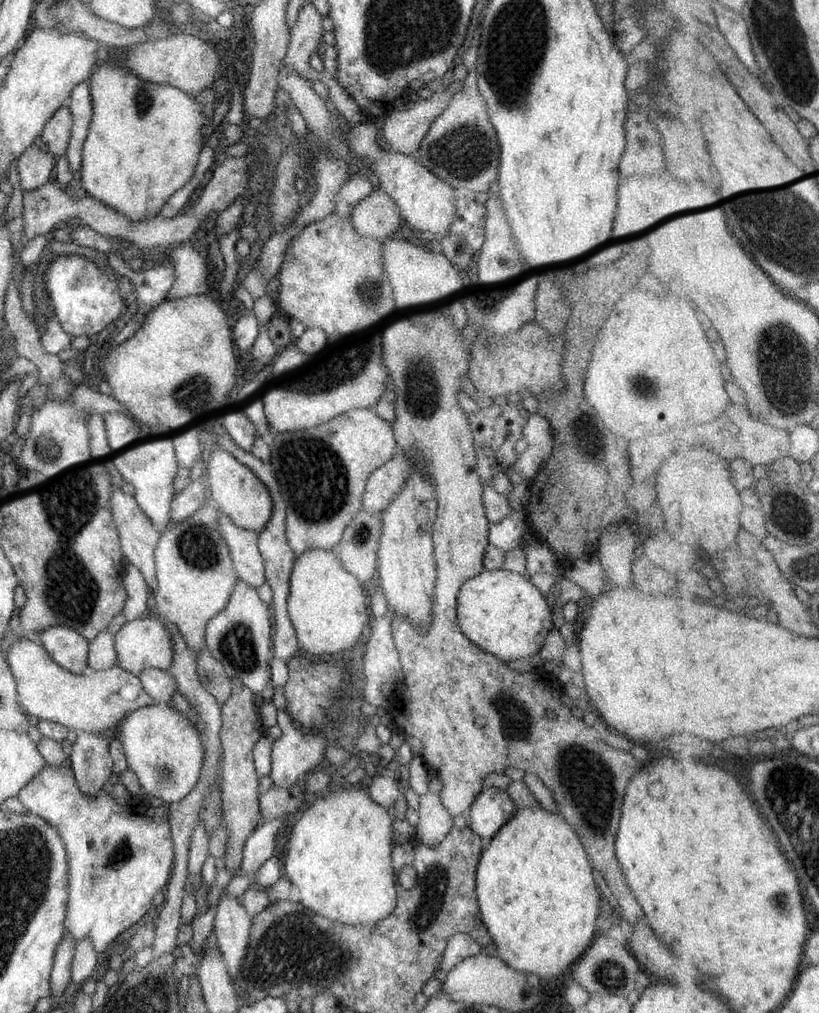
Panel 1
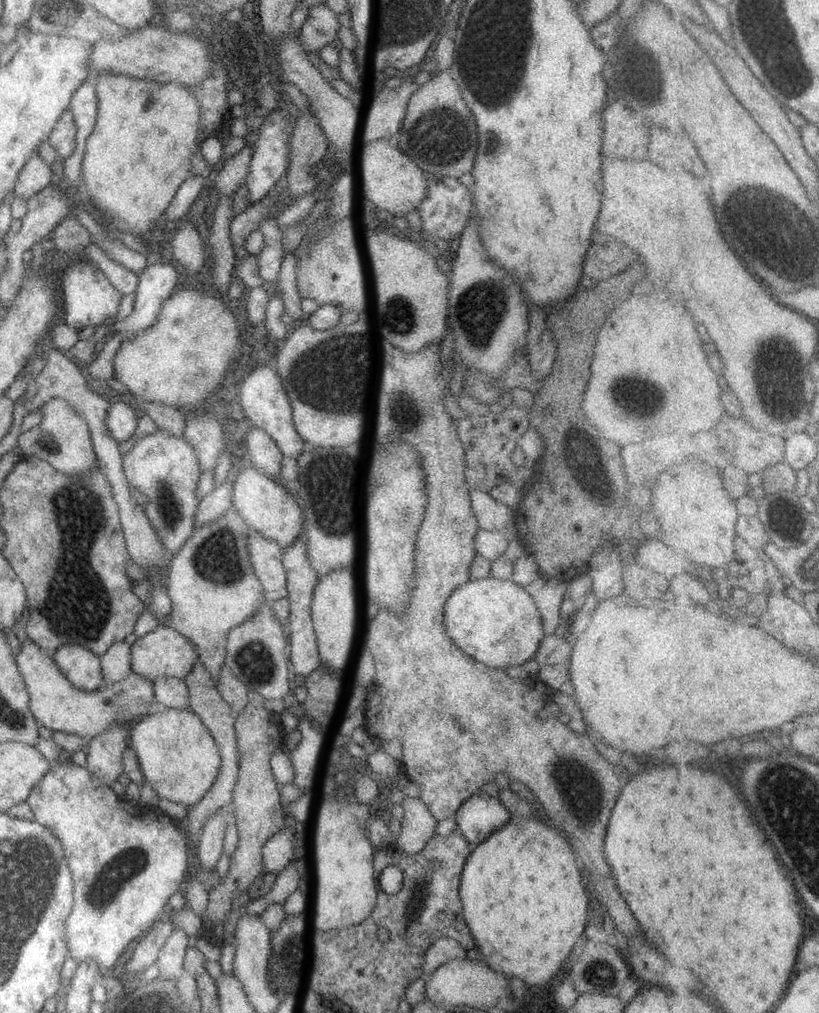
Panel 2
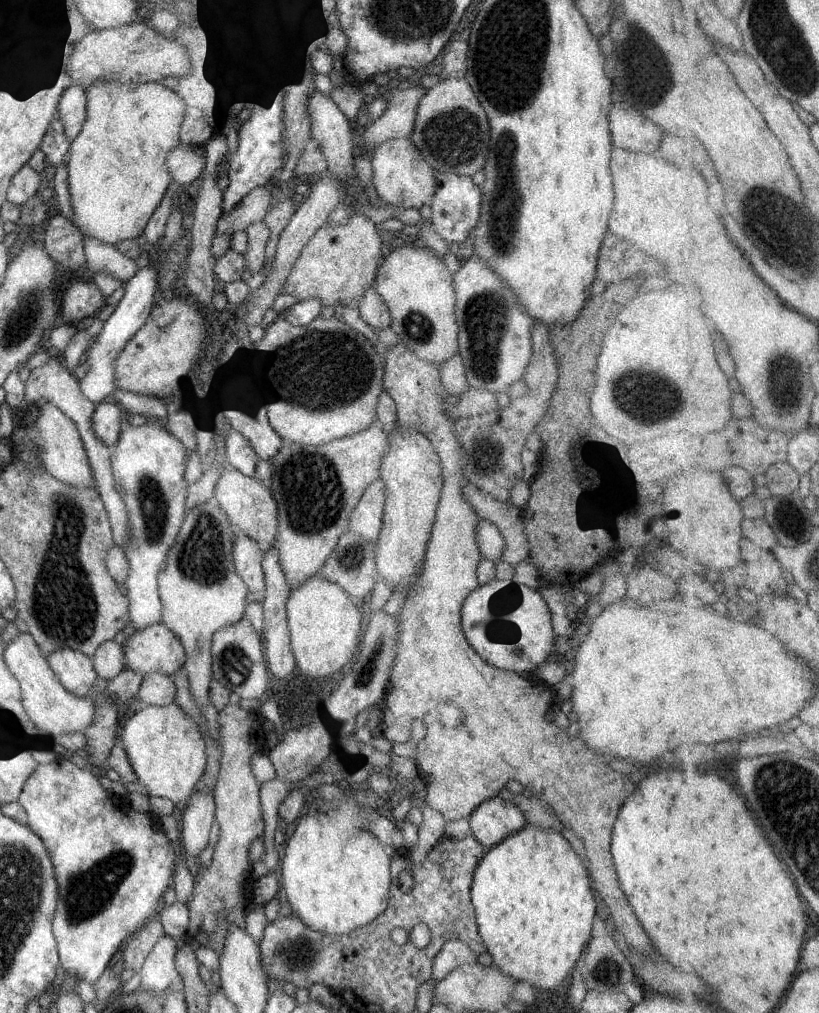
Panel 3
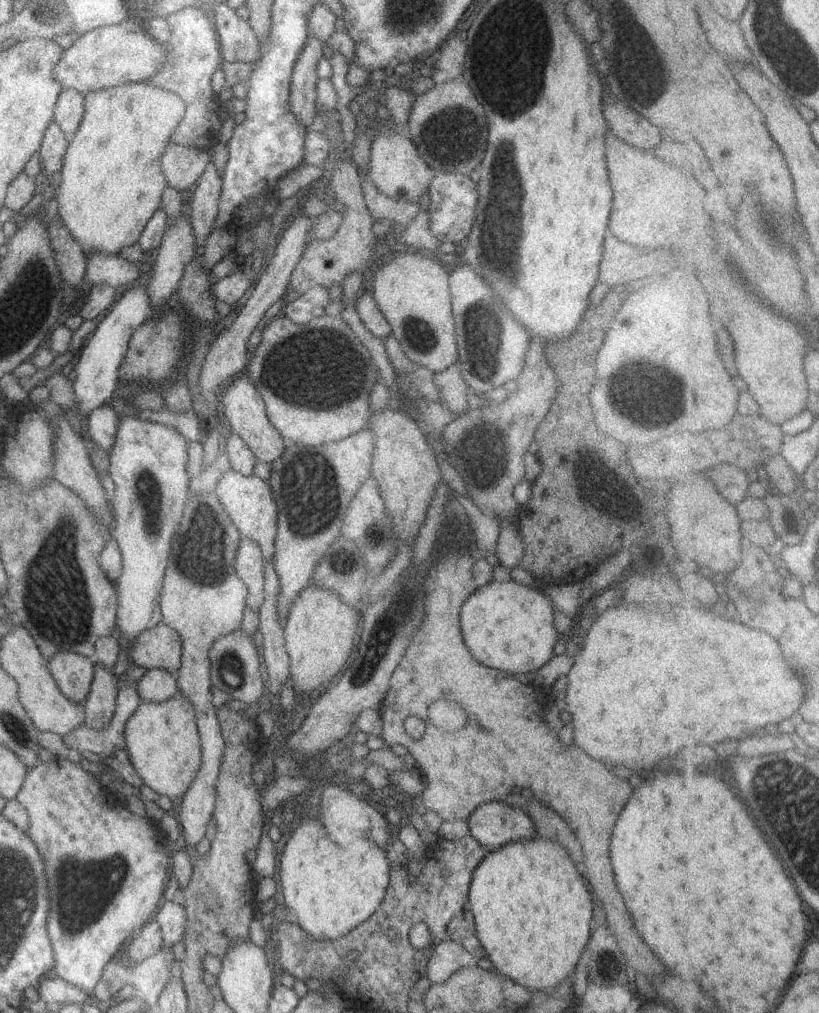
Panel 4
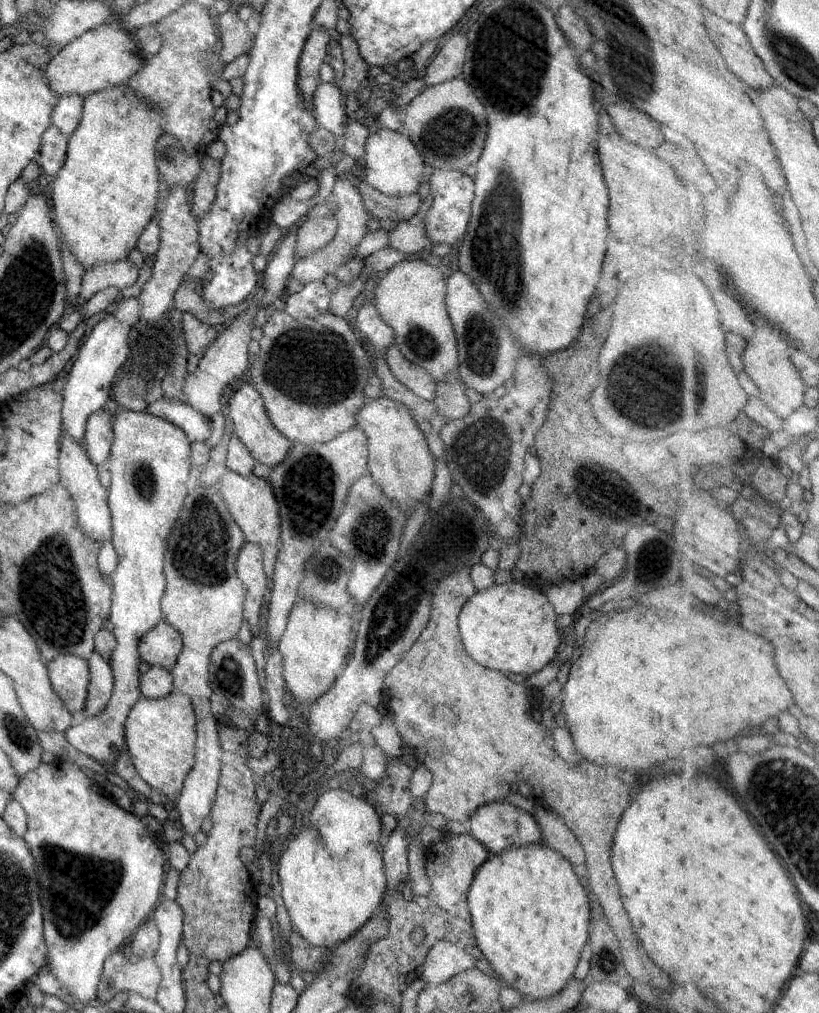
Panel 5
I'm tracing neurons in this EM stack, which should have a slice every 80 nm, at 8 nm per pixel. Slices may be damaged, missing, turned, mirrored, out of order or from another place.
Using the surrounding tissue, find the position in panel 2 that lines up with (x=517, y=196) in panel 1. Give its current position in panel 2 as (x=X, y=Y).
(x=498, y=181)

